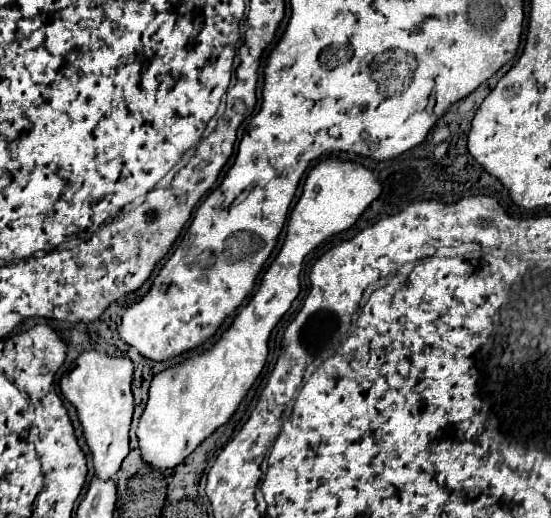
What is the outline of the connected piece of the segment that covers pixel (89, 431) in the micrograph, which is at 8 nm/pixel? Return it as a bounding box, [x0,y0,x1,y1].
[61,351,133,481]

